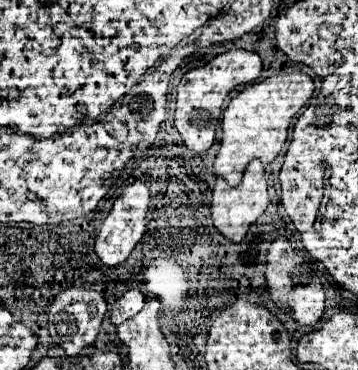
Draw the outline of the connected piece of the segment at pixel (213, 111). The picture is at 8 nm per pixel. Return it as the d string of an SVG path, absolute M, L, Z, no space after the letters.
M232 49L226 51L218 57L214 57L212 61L208 61L202 67L190 69L180 85L178 85L178 93L176 93L176 129L180 131L184 145L196 153L202 153L206 149L210 149L210 145L214 143L214 133L216 133L216 125L218 125L218 117L220 117L220 109L222 103L226 99L226 95L240 85L242 81L254 81L260 77L262 71L262 59L252 53L252 51L244 51L244 49Z

